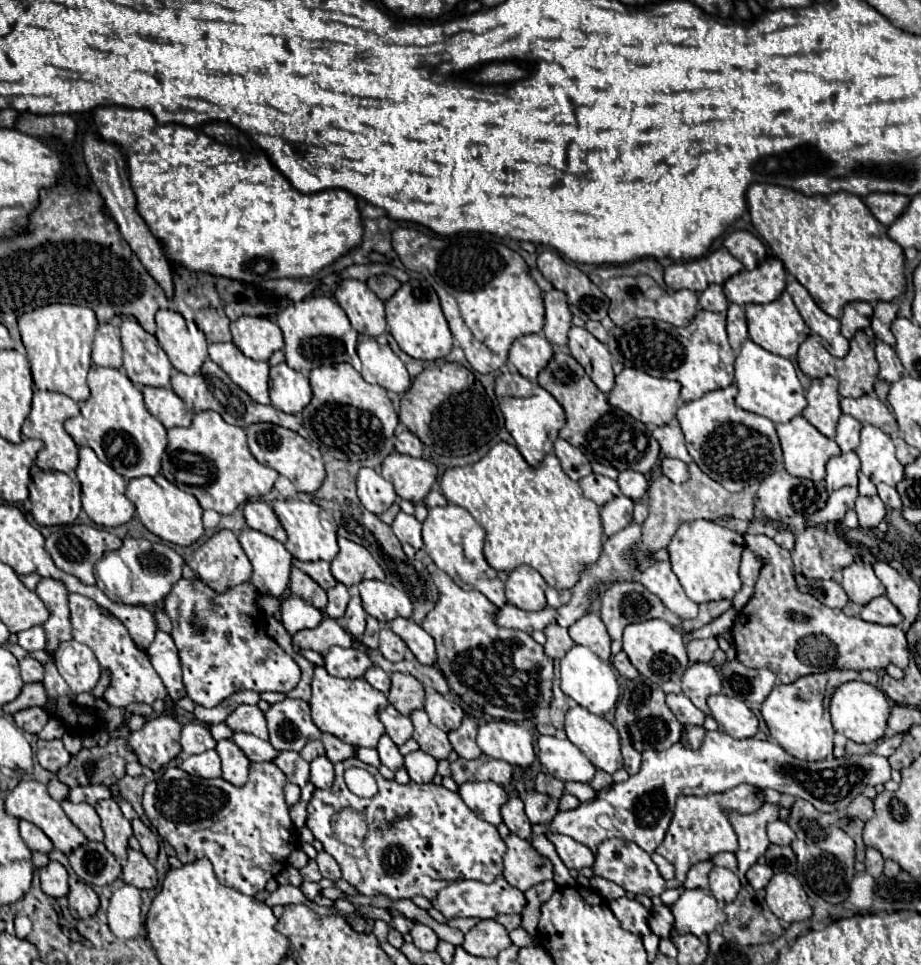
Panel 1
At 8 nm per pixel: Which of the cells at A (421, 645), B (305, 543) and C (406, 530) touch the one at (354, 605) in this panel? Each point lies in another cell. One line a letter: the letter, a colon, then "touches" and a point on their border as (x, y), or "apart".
A: apart
B: apart
C: apart

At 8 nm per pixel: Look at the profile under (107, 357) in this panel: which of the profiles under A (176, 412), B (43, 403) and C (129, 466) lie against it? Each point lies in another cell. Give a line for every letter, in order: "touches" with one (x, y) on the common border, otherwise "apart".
A: apart
B: apart
C: touches (106, 366)

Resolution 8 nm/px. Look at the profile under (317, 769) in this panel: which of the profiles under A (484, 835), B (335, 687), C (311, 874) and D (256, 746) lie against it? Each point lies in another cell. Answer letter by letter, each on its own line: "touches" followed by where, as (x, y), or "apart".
A: touches (333, 780)
B: apart
C: apart
D: apart

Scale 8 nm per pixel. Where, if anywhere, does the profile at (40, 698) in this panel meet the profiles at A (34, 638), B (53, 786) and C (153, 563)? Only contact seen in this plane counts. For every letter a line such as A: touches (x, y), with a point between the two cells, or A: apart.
A: apart
B: apart
C: apart

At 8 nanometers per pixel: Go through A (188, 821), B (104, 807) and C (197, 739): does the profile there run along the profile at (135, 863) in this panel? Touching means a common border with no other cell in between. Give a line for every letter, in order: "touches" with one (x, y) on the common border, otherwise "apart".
A: apart
B: touches (126, 857)
C: apart

